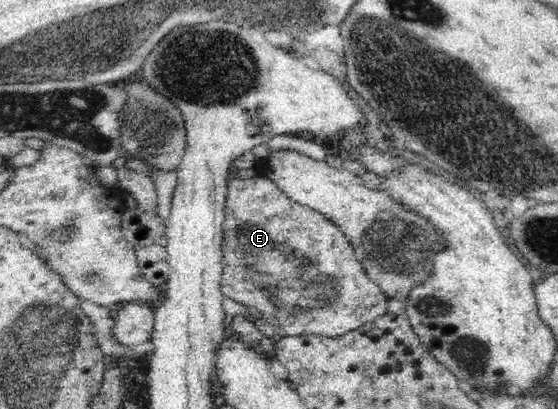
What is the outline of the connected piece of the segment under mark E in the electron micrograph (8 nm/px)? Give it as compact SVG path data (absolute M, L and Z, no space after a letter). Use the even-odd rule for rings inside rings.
M255 175L253 178L246 179L228 179L228 192L225 200L225 220L224 234L222 245L222 264L223 271L220 281L220 291L225 299L230 299L235 308L241 306L254 306L262 313L264 320L267 320L277 328L277 338L285 336L302 336L302 335L320 335L325 337L336 338L344 336L344 333L350 332L363 324L376 320L379 316L388 313L386 297L379 286L376 286L364 270L363 264L356 260L354 247L348 242L345 234L340 228L328 220L323 214L302 206L290 200L284 192L274 185L273 180L267 177Z

